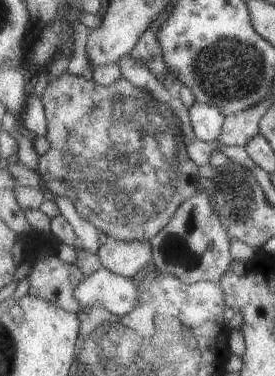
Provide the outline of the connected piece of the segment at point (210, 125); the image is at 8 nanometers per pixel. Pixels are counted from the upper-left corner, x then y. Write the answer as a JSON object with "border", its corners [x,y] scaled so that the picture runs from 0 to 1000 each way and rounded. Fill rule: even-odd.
{"border":[[[713,269],[687,298],[713,364],[749,378],[789,378],[829,314],[811,293],[800,285]]]}

